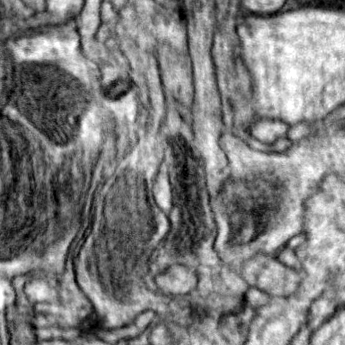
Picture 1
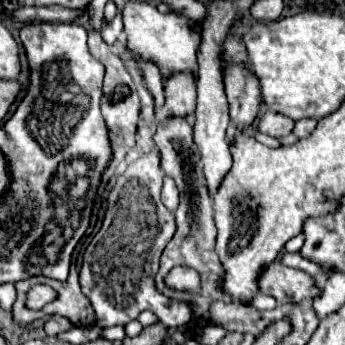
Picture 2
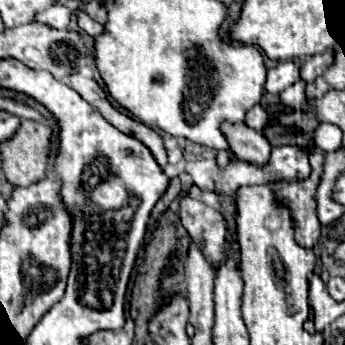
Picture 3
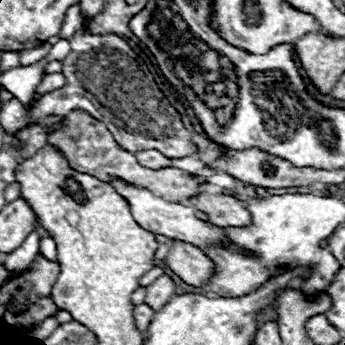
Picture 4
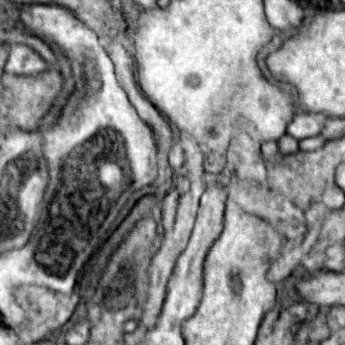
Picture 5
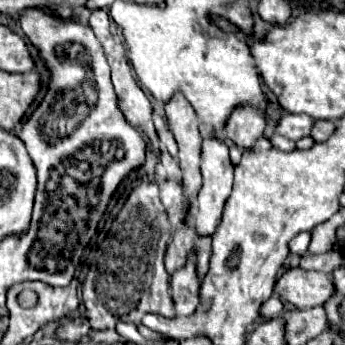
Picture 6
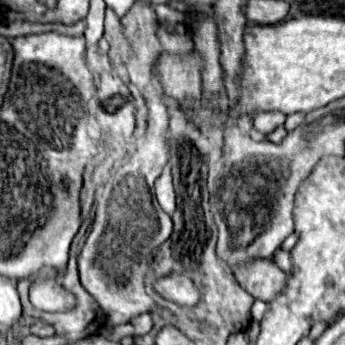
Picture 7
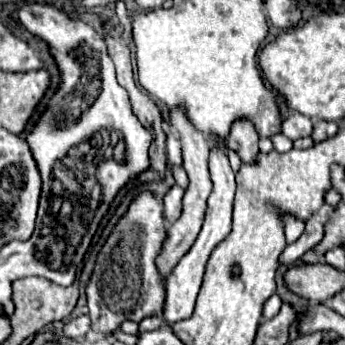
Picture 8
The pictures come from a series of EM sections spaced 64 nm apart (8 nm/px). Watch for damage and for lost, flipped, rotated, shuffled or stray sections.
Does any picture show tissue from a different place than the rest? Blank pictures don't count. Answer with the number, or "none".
none

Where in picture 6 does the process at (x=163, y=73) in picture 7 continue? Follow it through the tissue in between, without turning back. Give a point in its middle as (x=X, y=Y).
(x=183, y=123)

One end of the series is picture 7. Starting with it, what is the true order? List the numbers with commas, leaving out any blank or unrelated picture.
7, 1, 2, 4, 6, 8, 5, 3

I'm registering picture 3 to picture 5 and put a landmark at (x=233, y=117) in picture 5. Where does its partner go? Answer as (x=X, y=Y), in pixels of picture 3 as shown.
(x=208, y=98)

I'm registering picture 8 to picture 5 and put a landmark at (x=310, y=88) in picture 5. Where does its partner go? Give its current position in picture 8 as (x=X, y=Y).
(x=308, y=90)

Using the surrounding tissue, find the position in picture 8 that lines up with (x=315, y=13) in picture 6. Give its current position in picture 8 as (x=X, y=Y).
(x=318, y=14)

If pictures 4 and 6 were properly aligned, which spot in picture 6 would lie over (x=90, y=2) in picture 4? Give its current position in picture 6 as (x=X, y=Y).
(x=65, y=328)

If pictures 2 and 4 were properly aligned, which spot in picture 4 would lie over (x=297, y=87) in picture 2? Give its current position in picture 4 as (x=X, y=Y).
(x=186, y=323)

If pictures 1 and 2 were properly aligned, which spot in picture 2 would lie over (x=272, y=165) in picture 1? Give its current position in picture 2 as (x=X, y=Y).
(x=271, y=160)

